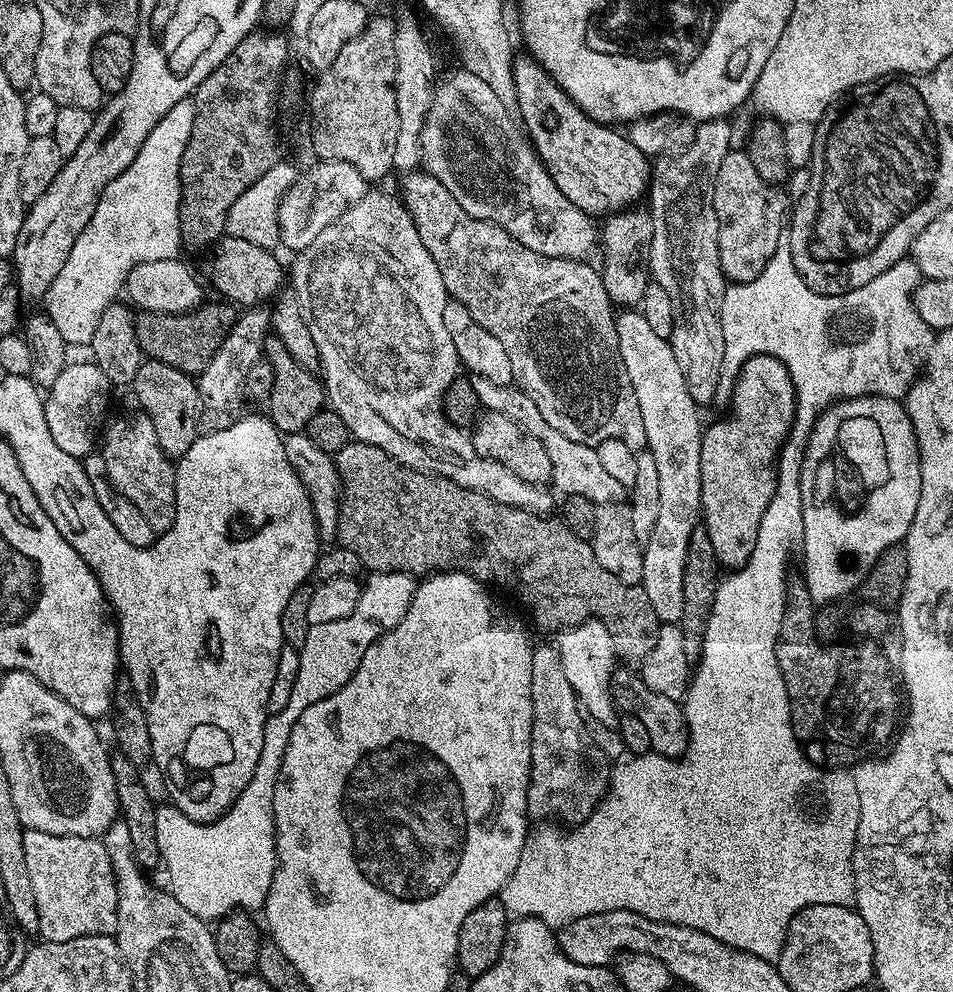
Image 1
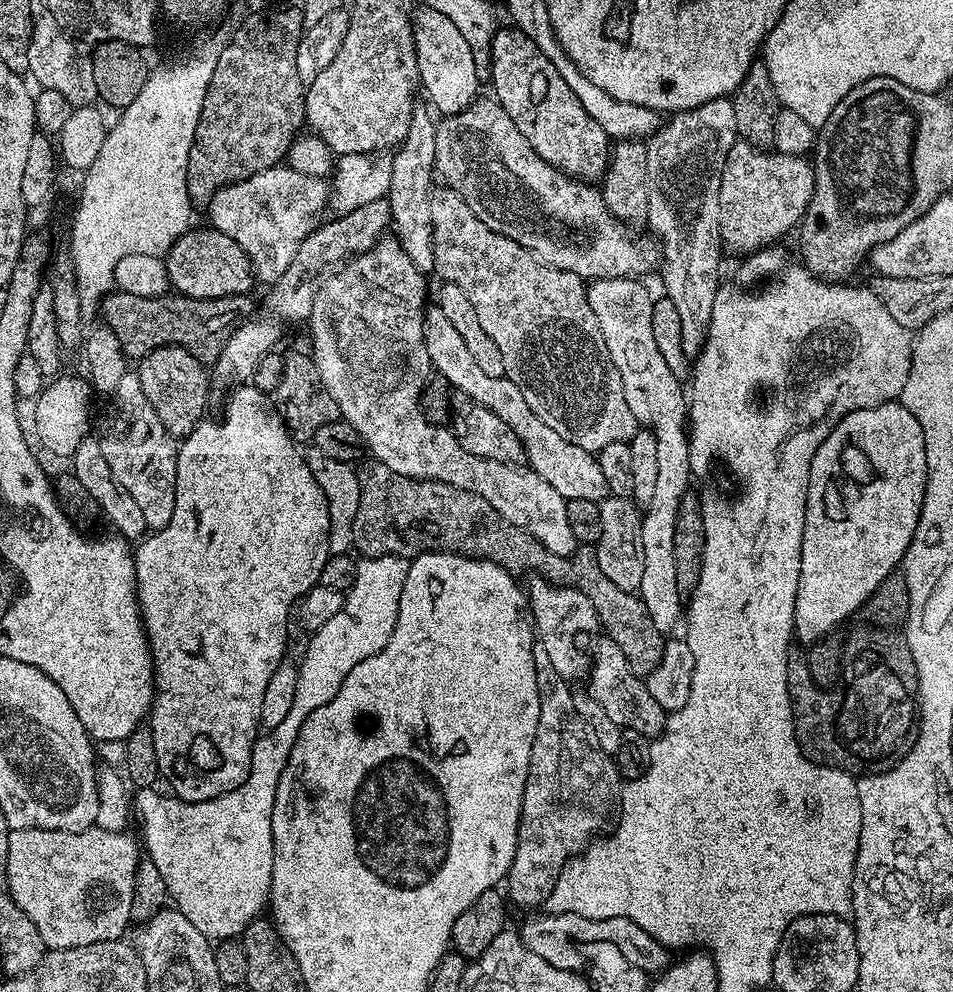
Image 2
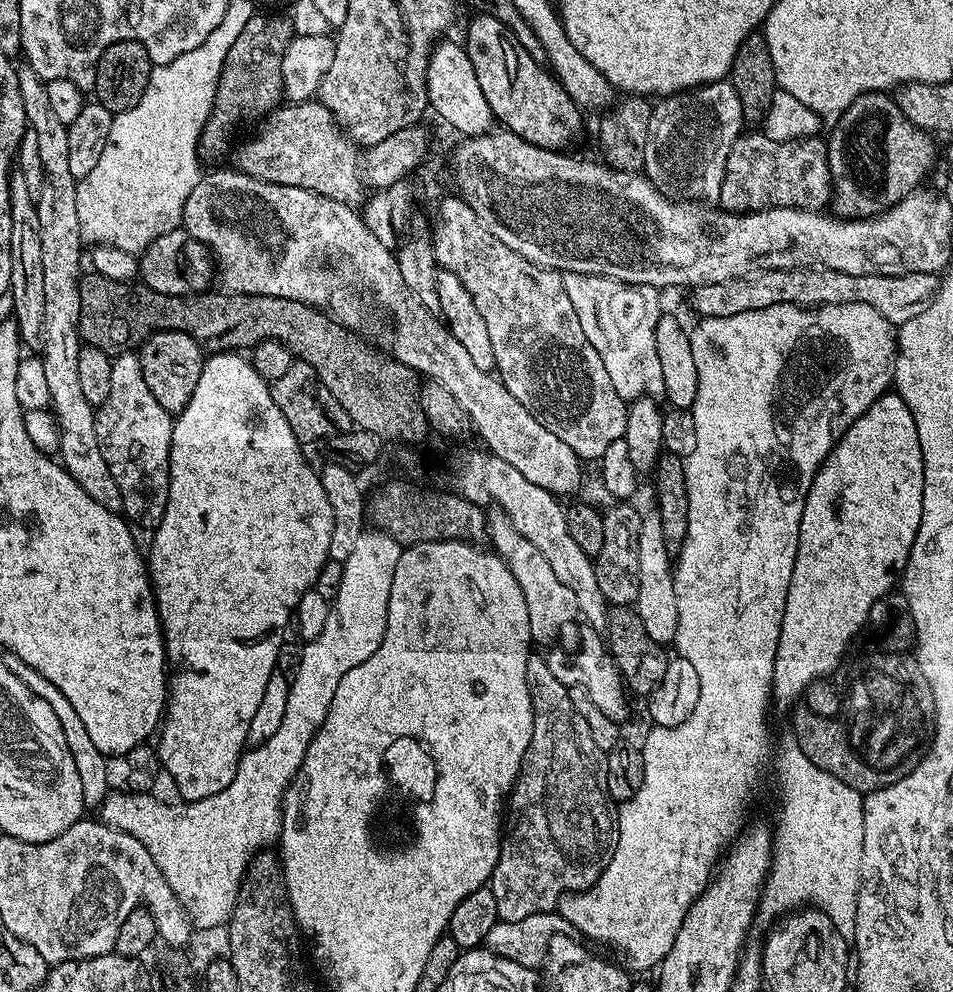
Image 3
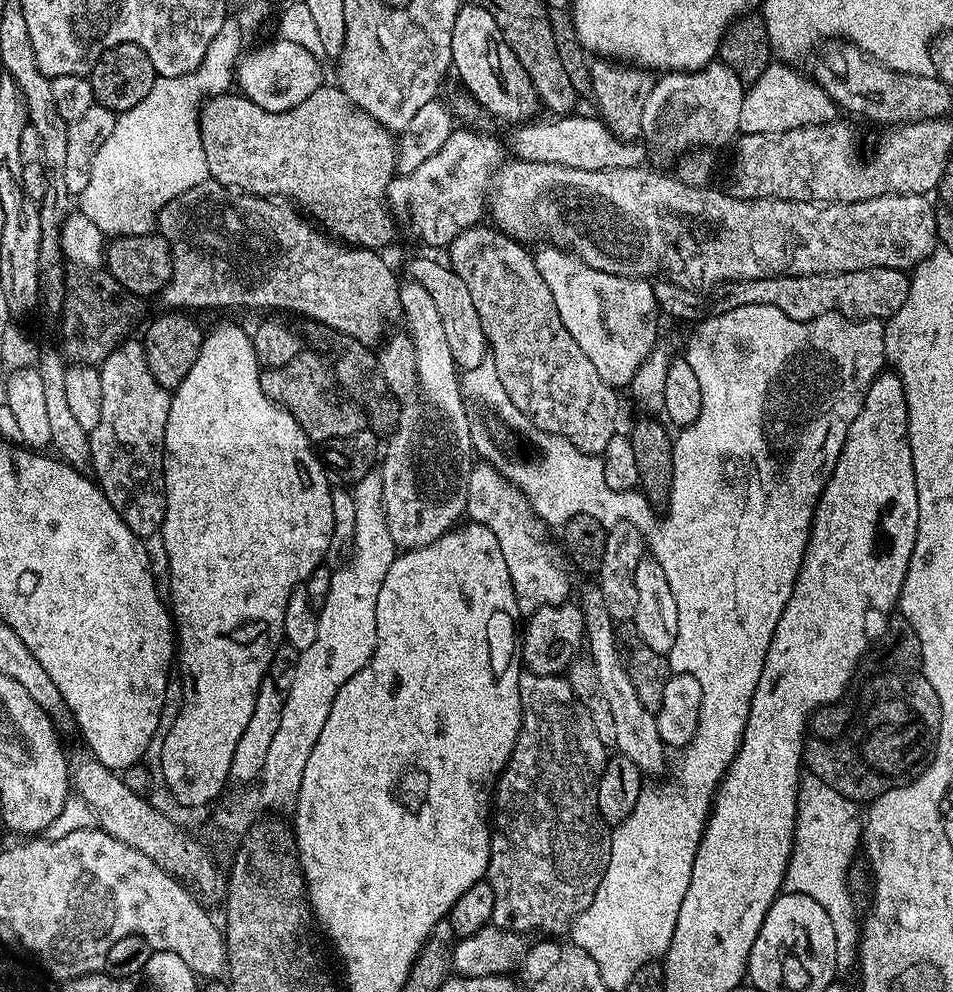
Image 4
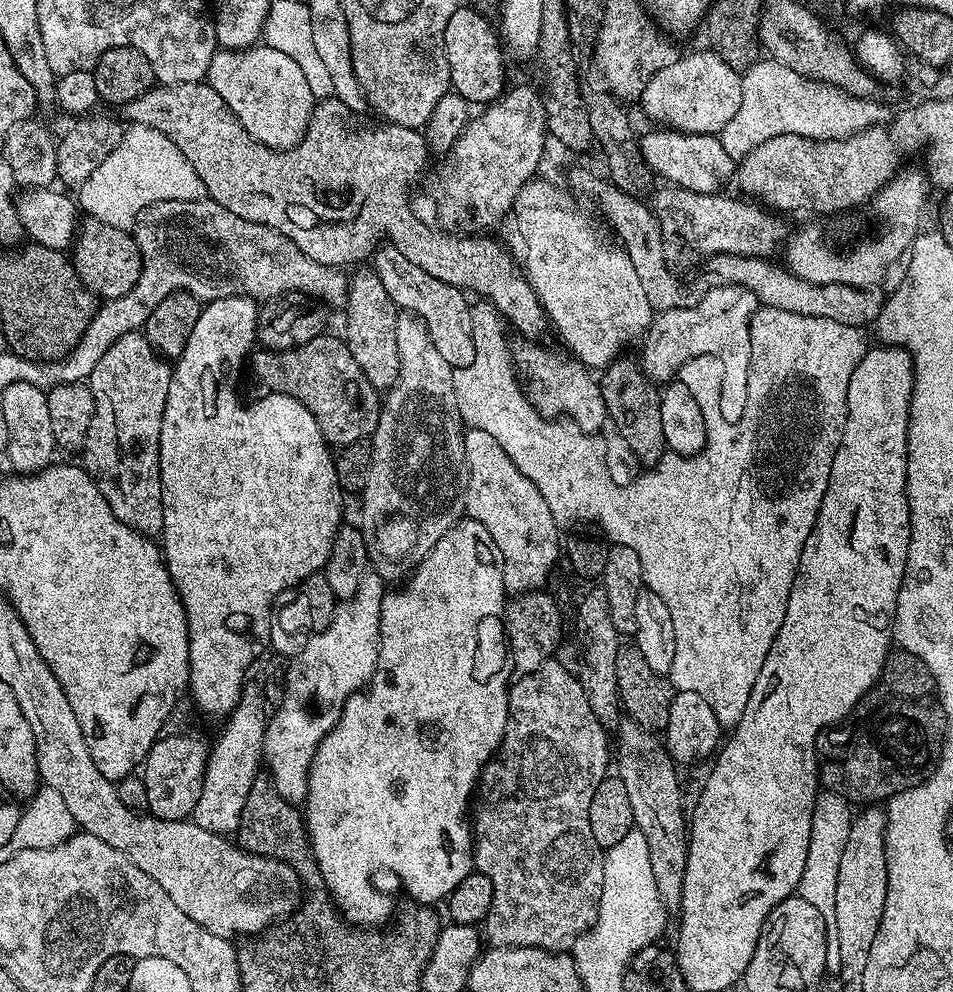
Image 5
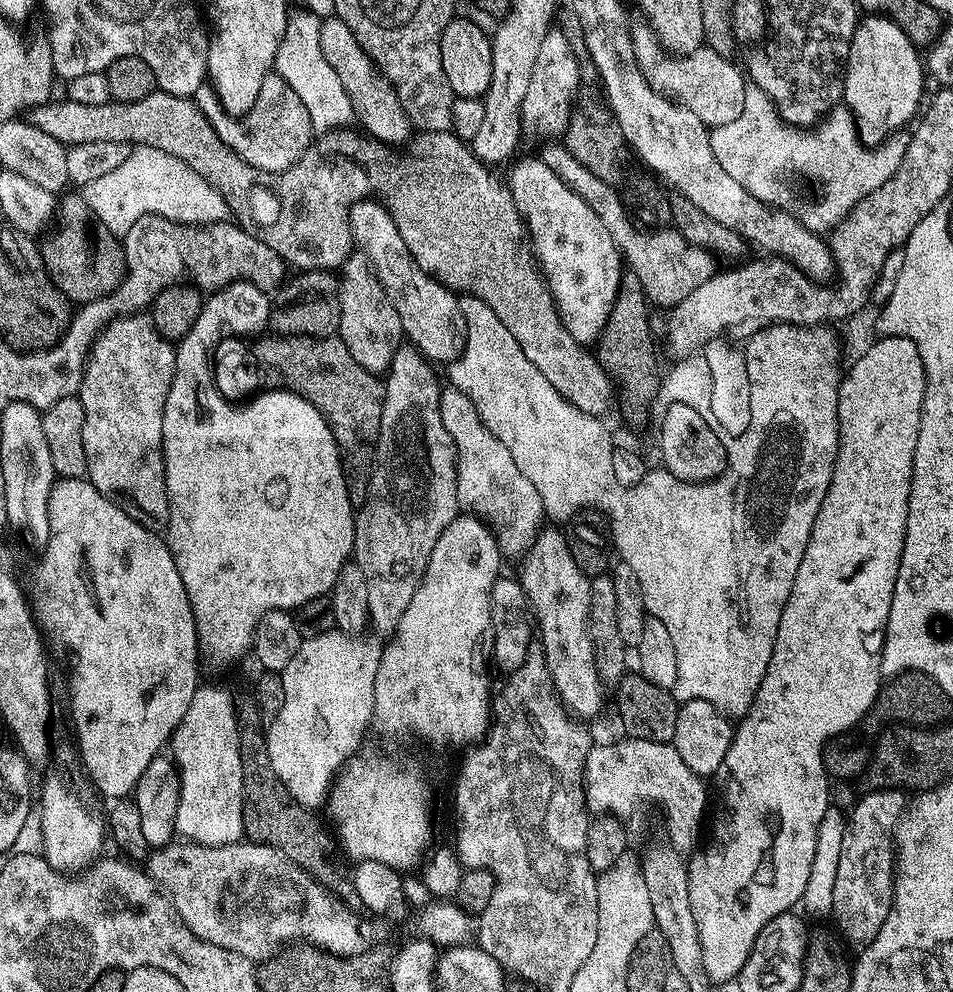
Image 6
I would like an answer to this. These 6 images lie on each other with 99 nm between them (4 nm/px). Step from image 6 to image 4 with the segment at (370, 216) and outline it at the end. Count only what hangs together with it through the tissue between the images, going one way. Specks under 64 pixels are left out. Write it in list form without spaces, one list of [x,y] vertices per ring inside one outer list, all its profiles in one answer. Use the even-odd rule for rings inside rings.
[[[412,260],[408,264],[408,272],[415,283],[430,290],[430,298],[434,298],[438,314],[442,317],[442,327],[446,330],[446,346],[450,346],[457,369],[469,372],[474,370],[474,366],[482,366],[482,362],[489,359],[490,349],[478,310],[474,310],[474,298],[470,298],[470,290],[466,290],[466,282],[462,282],[459,274],[447,263],[439,264],[436,260]]]

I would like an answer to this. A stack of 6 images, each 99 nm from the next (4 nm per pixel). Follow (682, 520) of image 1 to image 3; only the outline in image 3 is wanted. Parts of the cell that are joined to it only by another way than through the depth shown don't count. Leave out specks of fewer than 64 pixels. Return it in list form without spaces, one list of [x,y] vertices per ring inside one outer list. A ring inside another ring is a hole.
[[[565,272],[563,278],[574,314],[582,322],[582,334],[598,350],[614,390],[625,402],[640,396],[663,397],[662,366],[658,363],[658,346],[654,346],[654,330],[662,314],[661,293],[648,284],[627,284],[594,274]],[[655,514],[645,515],[640,521],[638,530],[638,598],[634,605],[638,618],[642,618],[642,627],[646,634],[654,638],[654,642],[665,646],[671,645],[676,638],[678,630],[678,598],[674,598],[674,578],[672,570],[674,567],[673,557],[670,555],[670,545],[666,542],[666,534],[662,534],[662,522]]]

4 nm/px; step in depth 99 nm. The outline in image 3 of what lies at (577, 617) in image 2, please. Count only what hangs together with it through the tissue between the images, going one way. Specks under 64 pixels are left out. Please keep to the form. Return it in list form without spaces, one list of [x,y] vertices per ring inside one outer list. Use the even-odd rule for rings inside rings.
[[[489,507],[486,512],[486,532],[494,545],[494,551],[501,560],[508,564],[510,574],[518,578],[518,586],[522,586],[522,594],[526,594],[526,606],[530,610],[530,634],[537,645],[548,644],[560,632],[560,624],[567,622],[571,616],[577,615],[574,590],[570,590],[554,574],[550,562],[542,555],[542,550],[530,542],[530,538],[522,538],[518,530],[510,522],[510,518],[501,508]]]

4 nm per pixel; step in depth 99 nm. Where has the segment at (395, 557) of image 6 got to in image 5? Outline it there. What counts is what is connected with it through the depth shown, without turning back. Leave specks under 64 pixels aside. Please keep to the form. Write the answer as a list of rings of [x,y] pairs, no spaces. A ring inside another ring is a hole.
[[[401,311],[399,313],[395,335],[398,337],[400,373],[397,376],[396,383],[392,388],[387,390],[382,400],[380,421],[374,430],[374,434],[370,437],[370,447],[372,450],[370,474],[368,475],[368,481],[366,482],[363,493],[359,497],[359,500],[361,500],[360,520],[358,520],[358,524],[367,540],[368,558],[371,567],[374,569],[375,575],[379,576],[384,582],[390,582],[390,580],[400,582],[411,576],[412,571],[424,561],[426,554],[430,554],[430,550],[434,550],[434,546],[440,541],[442,534],[446,534],[446,530],[454,527],[465,515],[464,490],[466,487],[466,465],[464,462],[464,433],[466,428],[460,419],[458,398],[454,394],[454,378],[452,377],[454,369],[446,362],[446,358],[442,358],[442,354],[438,354],[438,349],[435,348],[434,342],[430,342],[430,334],[426,330],[426,326],[416,317],[415,312]]]

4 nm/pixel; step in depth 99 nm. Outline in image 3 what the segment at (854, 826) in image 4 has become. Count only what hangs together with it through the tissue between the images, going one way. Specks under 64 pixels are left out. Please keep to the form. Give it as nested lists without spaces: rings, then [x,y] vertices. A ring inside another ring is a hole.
[[[788,742],[784,752],[780,752],[776,756],[776,788],[780,791],[780,813],[776,816],[776,828],[774,827],[774,839],[772,842],[772,868],[768,871],[768,877],[764,880],[764,891],[760,894],[760,907],[758,909],[759,919],[775,921],[777,918],[783,917],[785,914],[791,914],[797,910],[803,909],[805,906],[811,906],[819,911],[825,912],[830,918],[830,922],[834,922],[834,926],[838,930],[838,934],[847,937],[856,931],[856,918],[851,911],[843,912],[843,908],[849,905],[855,906],[858,902],[858,890],[860,889],[860,871],[862,870],[862,830],[864,829],[864,796],[854,786],[847,785],[842,779],[834,777],[833,774],[827,773],[826,770],[820,770],[814,766],[802,754],[802,750],[794,742]]]

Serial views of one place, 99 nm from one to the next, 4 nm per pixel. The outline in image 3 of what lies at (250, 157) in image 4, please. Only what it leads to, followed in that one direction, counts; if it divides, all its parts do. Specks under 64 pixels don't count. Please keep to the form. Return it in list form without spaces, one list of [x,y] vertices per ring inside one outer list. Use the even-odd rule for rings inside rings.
[[[319,99],[288,102],[269,112],[259,121],[256,136],[252,136],[236,152],[235,167],[255,180],[274,182],[282,186],[298,186],[334,198],[343,204],[355,205],[362,189],[362,152],[344,132],[334,114]]]

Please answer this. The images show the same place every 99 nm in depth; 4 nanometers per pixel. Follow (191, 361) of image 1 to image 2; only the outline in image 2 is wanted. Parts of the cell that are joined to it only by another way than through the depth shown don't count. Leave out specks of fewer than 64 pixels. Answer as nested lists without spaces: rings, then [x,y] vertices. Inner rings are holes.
[[[113,290],[102,301],[102,309],[104,308],[103,323],[114,334],[114,338],[118,338],[118,342],[122,342],[122,350],[129,361],[139,362],[147,352],[152,352],[155,348],[165,348],[167,344],[173,344],[182,350],[190,350],[190,354],[194,354],[194,358],[201,360],[205,366],[211,366],[215,364],[222,346],[226,346],[230,336],[238,330],[240,324],[243,324],[252,315],[254,311],[252,298],[248,294],[223,296],[209,300],[190,298],[179,294],[165,294],[158,298],[134,298],[134,294]]]

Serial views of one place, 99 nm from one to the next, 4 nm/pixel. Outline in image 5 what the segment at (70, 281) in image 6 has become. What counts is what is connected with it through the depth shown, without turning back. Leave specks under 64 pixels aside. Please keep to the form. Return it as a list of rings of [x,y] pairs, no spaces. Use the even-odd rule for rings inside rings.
[[[85,219],[74,241],[74,263],[80,281],[101,301],[122,298],[138,282],[142,257],[135,235],[127,228],[115,228],[101,220]]]

